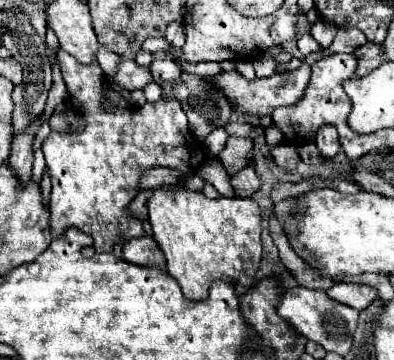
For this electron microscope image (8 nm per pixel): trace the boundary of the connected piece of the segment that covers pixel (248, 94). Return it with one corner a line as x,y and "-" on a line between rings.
302,63
300,69
296,71
288,71
288,73
282,73
282,75
272,75
272,77
262,77
262,79
254,79
254,81
248,81
244,79
238,71
222,71
218,73
216,77
206,77
210,81
212,87
216,87
222,95
226,95
226,99
232,103
234,109
238,109
240,115
254,115
254,117
270,117
272,111
276,107
282,107
282,105
294,105
304,89
308,87
308,81
310,81
310,65
308,63

